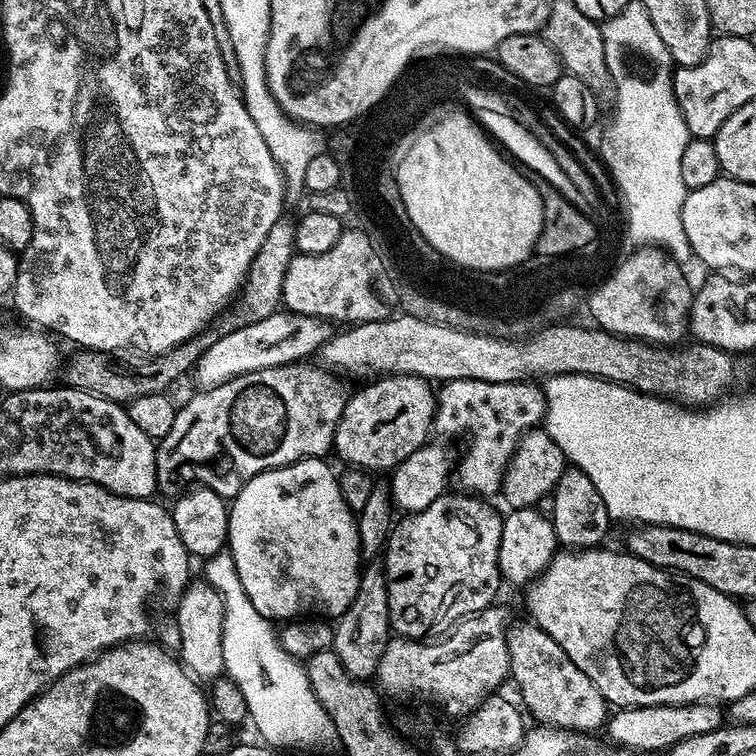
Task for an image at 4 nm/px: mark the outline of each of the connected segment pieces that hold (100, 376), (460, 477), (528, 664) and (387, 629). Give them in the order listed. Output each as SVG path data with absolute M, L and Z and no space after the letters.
M282 218L278 222L274 222L274 226L270 226L270 234L266 234L262 246L258 246L258 254L254 254L254 262L250 266L248 278L244 281L244 287L240 289L234 303L220 313L214 327L209 326L194 338L174 346L164 356L159 356L157 360L151 361L147 370L136 371L131 367L121 366L104 352L73 351L73 356L69 360L67 357L62 368L63 383L70 388L85 388L87 392L93 392L96 396L101 396L110 402L125 406L138 398L142 398L142 394L154 394L155 392L168 390L168 387L183 372L188 374L193 371L193 367L200 356L210 346L214 345L217 337L228 335L231 331L258 322L260 319L269 318L270 315L278 311L284 299L282 282L285 281L286 266L290 264L292 257L297 255L296 243L294 242L295 233L295 223L291 219L288 221L288 218Z
M474 378L445 380L436 392L433 433L440 436L468 435L468 445L458 456L454 480L459 491L481 498L492 498L504 487L504 471L518 442L543 421L546 406L543 387L532 380L484 382Z
M531 622L513 623L506 634L506 646L512 663L511 683L516 683L524 699L523 707L531 719L532 716L536 719L537 725L589 734L605 727L610 708L604 695L582 670L578 670L578 666L574 666L574 662L570 662L566 650L562 650L546 630Z
M377 558L367 561L366 567L361 571L358 594L354 594L354 602L346 606L341 616L335 617L331 649L336 653L338 662L342 662L342 666L355 680L368 682L376 675L376 667L386 650L391 632L384 562L383 559Z

